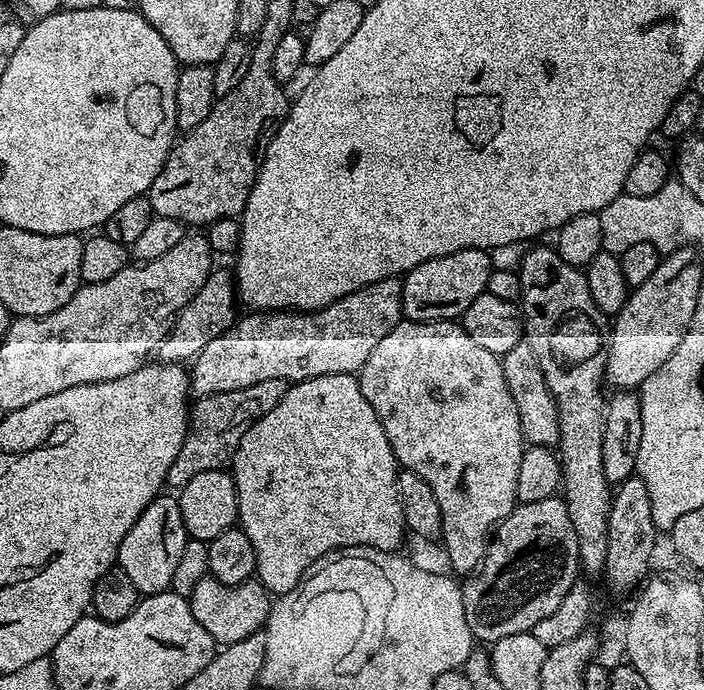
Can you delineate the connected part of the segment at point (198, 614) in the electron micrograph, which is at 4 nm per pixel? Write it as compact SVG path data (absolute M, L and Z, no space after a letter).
M206 575L198 586L194 586L190 597L194 618L210 634L217 645L227 646L250 638L250 634L261 631L268 623L268 612L274 603L273 597L259 579L253 578L244 584L223 584L212 575Z

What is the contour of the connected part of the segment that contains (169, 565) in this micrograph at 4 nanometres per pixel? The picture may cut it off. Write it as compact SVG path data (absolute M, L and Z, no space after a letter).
M161 494L149 502L146 510L142 510L138 522L134 522L134 526L124 532L122 546L116 555L118 566L144 596L169 591L182 546L186 546L189 539L182 522L179 499L175 495Z

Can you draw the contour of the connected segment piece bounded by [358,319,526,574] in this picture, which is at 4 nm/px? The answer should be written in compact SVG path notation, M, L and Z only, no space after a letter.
M405 319L396 324L394 330L390 330L390 334L386 334L386 338L378 342L378 346L374 346L370 358L366 358L358 373L362 394L366 402L374 406L374 414L378 414L382 430L386 430L386 438L390 442L392 453L396 455L397 465L401 469L418 474L418 478L426 478L426 486L430 486L430 490L434 490L434 498L438 498L438 510L442 510L442 545L444 544L444 552L448 555L448 564L453 568L453 573L471 574L479 568L480 563L484 561L488 541L491 540L496 525L501 524L518 503L518 466L522 462L526 441L522 434L522 422L518 418L518 406L514 406L514 398L506 386L500 361L501 357L490 354L490 350L483 346L478 346L478 342L474 342L474 338L470 338L470 334L466 334L466 330L459 323L450 320Z

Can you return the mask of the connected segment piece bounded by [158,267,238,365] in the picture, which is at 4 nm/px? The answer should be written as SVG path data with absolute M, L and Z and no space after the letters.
M217 267L202 282L202 290L186 302L183 310L176 315L172 322L172 327L168 329L168 335L160 343L158 356L163 363L183 365L196 359L197 354L214 338L218 338L222 333L235 324L238 319L238 297L236 294L236 282L231 271Z

